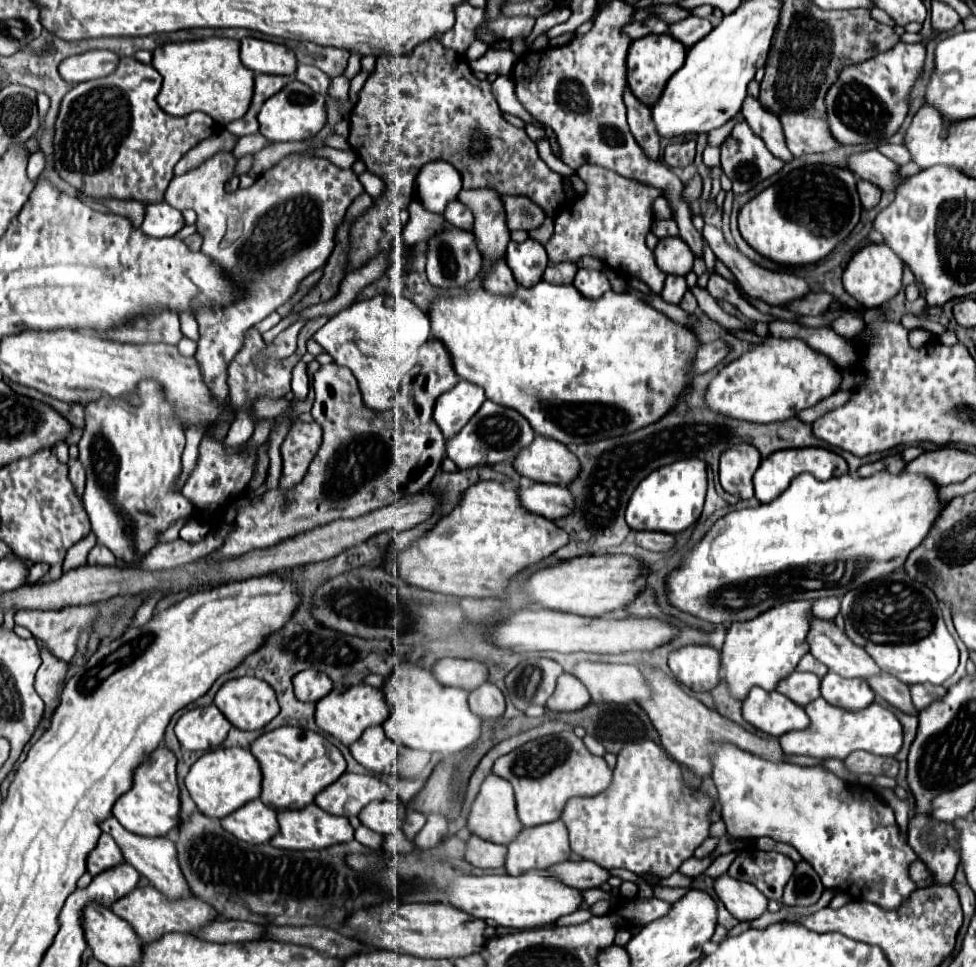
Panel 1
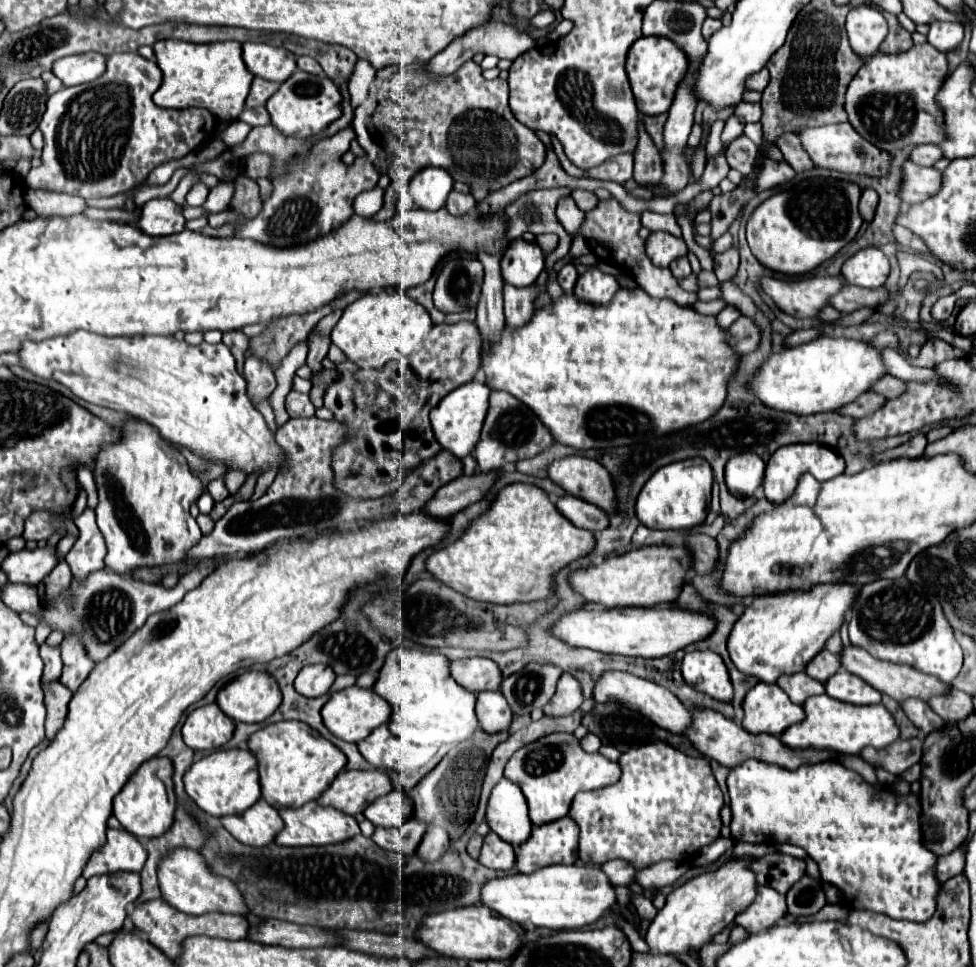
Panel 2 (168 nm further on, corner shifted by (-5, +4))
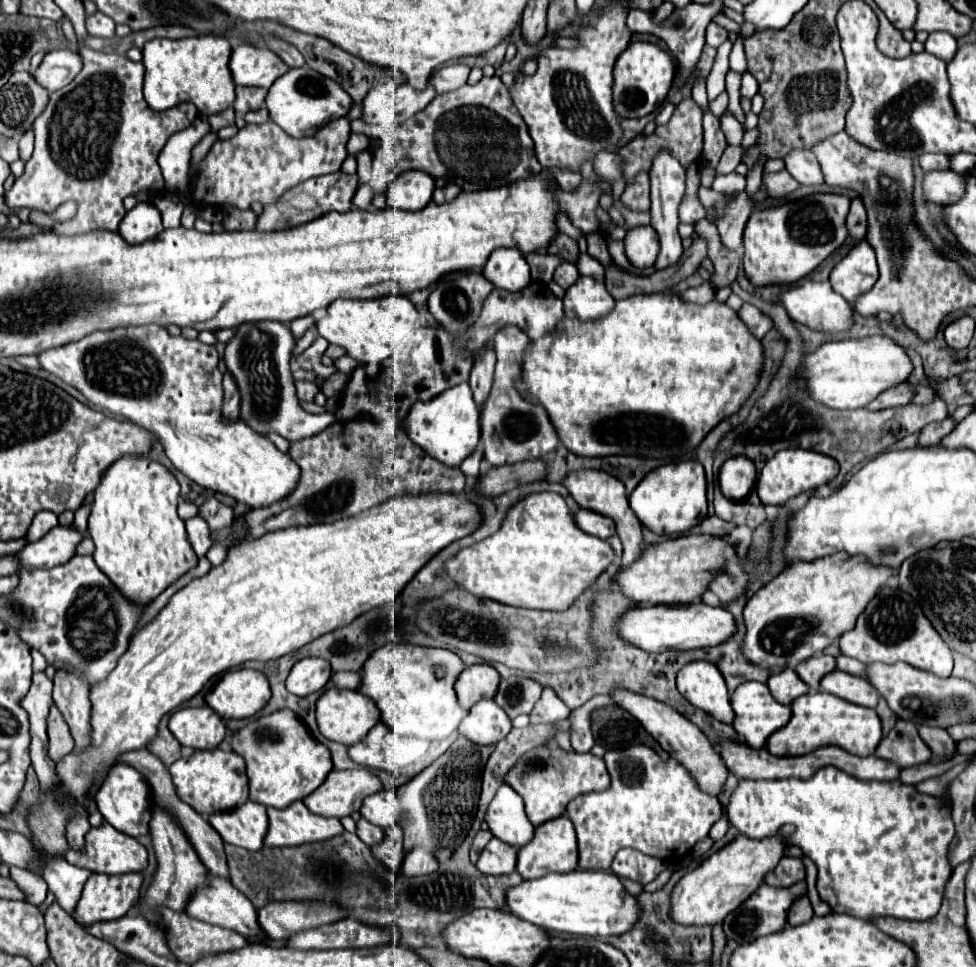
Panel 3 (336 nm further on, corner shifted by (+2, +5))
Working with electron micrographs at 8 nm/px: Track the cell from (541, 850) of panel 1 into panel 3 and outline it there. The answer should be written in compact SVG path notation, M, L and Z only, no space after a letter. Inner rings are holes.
M557 817L551 819L543 825L537 827L537 833L529 845L523 845L517 855L517 871L521 873L523 879L537 879L543 877L545 873L569 873L577 869L577 839L575 839L575 829L573 823L567 817Z

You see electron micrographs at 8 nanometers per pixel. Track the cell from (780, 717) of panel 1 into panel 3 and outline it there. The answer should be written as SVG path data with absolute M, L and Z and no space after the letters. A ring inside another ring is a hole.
M749 681L749 683L743 683L741 687L735 689L735 693L731 695L731 707L735 711L735 721L733 721L733 727L737 731L737 735L753 749L761 749L761 745L767 743L769 735L775 733L777 729L785 727L791 719L791 707L787 705L779 705L765 683L757 683L757 681Z

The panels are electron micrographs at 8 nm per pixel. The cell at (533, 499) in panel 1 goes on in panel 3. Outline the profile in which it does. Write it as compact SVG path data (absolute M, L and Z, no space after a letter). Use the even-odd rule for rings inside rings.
M581 509L575 513L575 521L577 525L589 533L589 535L595 535L599 539L609 539L615 535L615 525L613 525L613 519L605 517L605 515L599 515L595 511L589 511L589 509Z

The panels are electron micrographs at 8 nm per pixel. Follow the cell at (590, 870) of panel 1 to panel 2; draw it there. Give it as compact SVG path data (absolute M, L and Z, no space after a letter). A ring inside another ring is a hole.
M610 860L600 866L600 870L614 882L614 886L628 886L634 882L636 868L622 860Z

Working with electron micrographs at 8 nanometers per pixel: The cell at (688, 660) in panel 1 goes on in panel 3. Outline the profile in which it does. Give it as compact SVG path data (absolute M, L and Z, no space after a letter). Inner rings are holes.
M693 661L677 675L679 693L697 709L709 713L721 723L733 721L733 709L723 675L709 661Z

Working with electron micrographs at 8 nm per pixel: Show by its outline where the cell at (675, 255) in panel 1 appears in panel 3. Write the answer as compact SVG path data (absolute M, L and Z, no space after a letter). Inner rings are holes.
M637 225L625 235L625 255L637 269L647 269L655 263L659 253L659 237L653 227Z

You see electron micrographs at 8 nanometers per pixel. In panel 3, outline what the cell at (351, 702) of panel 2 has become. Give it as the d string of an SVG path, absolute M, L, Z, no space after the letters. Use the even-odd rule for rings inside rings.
M331 687L327 689L319 699L317 699L317 725L319 725L319 731L327 737L327 739L333 739L337 743L343 743L343 745L353 745L353 743L359 743L365 739L365 735L379 723L379 709L377 705L365 697L361 691L351 691L351 689L337 689L337 687Z

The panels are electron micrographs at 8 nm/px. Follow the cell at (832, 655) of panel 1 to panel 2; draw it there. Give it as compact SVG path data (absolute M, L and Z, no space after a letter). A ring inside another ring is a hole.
M844 646L844 650L840 652L840 664L842 664L844 670L848 670L850 674L860 676L864 682L868 682L868 684L874 686L876 690L880 690L880 692L892 696L896 702L902 702L902 700L906 700L906 698L910 698L910 696L928 702L930 696L934 696L934 694L946 694L946 692L948 692L948 684L940 682L938 678L926 676L926 674L914 670L912 666L902 666L902 664L892 664L892 662L878 660L878 658L870 656L864 648Z

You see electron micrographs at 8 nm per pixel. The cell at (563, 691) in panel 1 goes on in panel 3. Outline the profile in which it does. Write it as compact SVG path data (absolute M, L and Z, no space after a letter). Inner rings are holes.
M543 689L543 695L541 699L537 701L537 705L533 707L533 713L529 715L531 717L531 723L555 723L559 719L565 719L571 711L567 709L567 705L555 695L553 689Z

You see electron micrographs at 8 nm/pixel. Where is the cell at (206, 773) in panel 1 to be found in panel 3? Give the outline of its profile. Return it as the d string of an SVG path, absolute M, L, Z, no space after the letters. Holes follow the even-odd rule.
M195 751L191 757L181 757L169 767L177 797L193 807L201 815L211 815L217 811L229 811L243 805L249 799L245 761L233 751Z

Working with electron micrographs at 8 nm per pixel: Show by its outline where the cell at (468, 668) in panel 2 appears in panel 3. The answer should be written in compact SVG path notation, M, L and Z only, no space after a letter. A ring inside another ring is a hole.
M487 663L467 667L455 683L459 705L463 709L471 709L481 699L493 699L497 693L499 681L501 681L499 673Z

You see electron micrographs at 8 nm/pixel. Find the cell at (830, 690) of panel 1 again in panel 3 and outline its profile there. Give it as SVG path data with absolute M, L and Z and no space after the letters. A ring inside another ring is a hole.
M833 671L825 675L821 679L821 689L849 703L857 703L857 705L871 707L871 709L877 707L877 699L879 699L877 689L867 679L849 675L845 671Z

